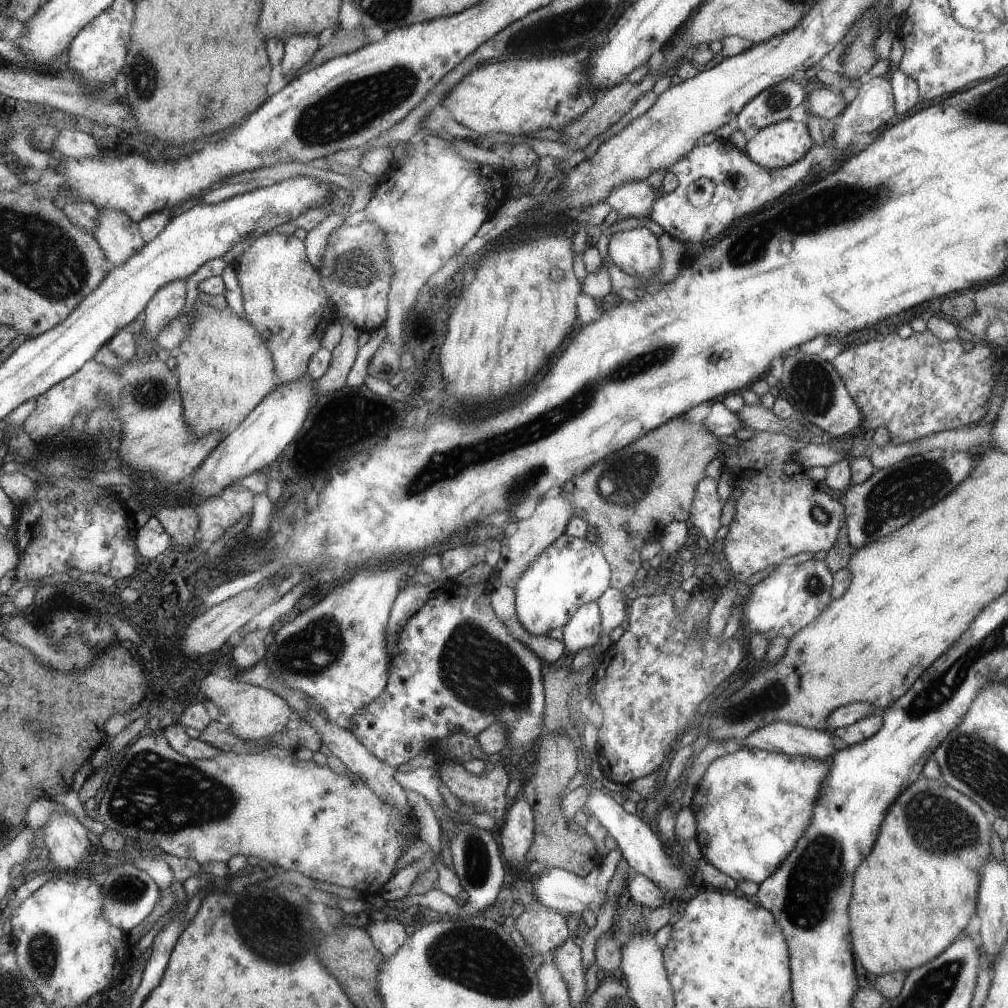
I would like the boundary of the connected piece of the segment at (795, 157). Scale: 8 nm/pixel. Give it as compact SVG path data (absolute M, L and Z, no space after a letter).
M786 119L760 129L744 151L758 166L775 170L800 161L813 143L805 123Z

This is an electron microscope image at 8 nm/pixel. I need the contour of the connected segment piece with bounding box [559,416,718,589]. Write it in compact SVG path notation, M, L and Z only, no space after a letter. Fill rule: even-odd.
M683 416L672 420L631 442L626 448L610 453L608 457L604 457L581 475L574 476L573 480L566 481L559 488L560 495L572 500L576 507L576 516L588 523L585 537L599 546L608 559L612 567L612 586L615 589L623 589L637 576L637 570L643 565L640 550L648 539L659 537L674 521L686 522L690 518L697 486L706 478L704 469L718 452L718 437L707 431L703 423L687 422Z

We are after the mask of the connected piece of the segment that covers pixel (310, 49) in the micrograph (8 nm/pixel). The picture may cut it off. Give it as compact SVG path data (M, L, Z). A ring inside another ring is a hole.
M294 35L284 44L284 57L280 64L283 79L290 79L308 64L318 50L318 37L314 35Z

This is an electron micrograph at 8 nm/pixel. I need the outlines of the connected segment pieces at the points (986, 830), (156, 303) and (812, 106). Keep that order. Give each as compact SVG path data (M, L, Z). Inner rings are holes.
M918 777L896 801L890 806L886 813L885 820L880 824L878 836L874 841L872 852L858 866L854 874L854 902L850 902L850 918L854 918L853 933L853 951L857 955L860 964L877 977L887 975L888 973L902 972L903 975L911 970L917 969L927 962L933 961L940 953L955 941L958 940L964 932L964 929L970 924L970 918L977 913L977 894L979 889L981 865L991 858L990 840L992 840L992 818L988 816L980 806L972 802L971 798L966 798L958 790L950 788L948 784L942 784L942 781Z
M178 279L162 287L146 305L142 312L143 329L153 338L182 312L186 304L186 281Z
M830 87L814 90L808 98L805 98L804 110L807 115L828 118L842 114L848 106L848 95Z

